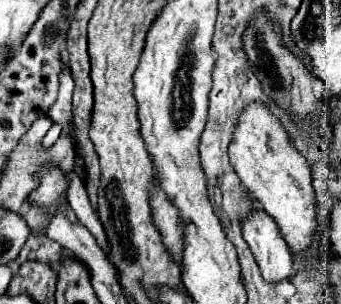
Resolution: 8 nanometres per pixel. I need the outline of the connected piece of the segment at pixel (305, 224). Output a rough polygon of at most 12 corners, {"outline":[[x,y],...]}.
{"outline":[[264,105],[228,151],[244,187],[302,257],[318,235],[312,171]]}

